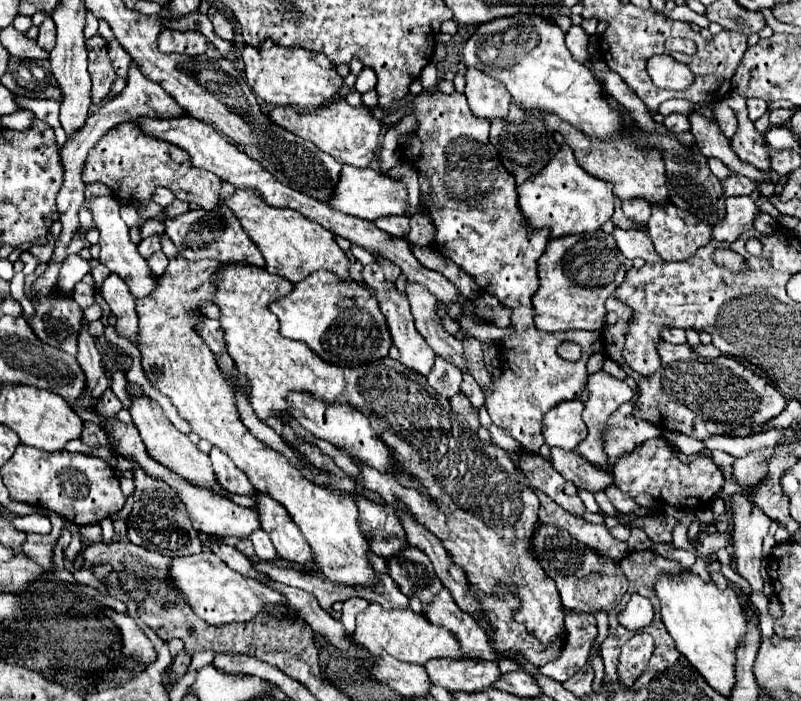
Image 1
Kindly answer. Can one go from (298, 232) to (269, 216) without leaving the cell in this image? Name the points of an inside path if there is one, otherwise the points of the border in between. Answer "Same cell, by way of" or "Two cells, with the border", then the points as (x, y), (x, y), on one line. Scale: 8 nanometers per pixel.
Same cell, by way of (279, 218)

